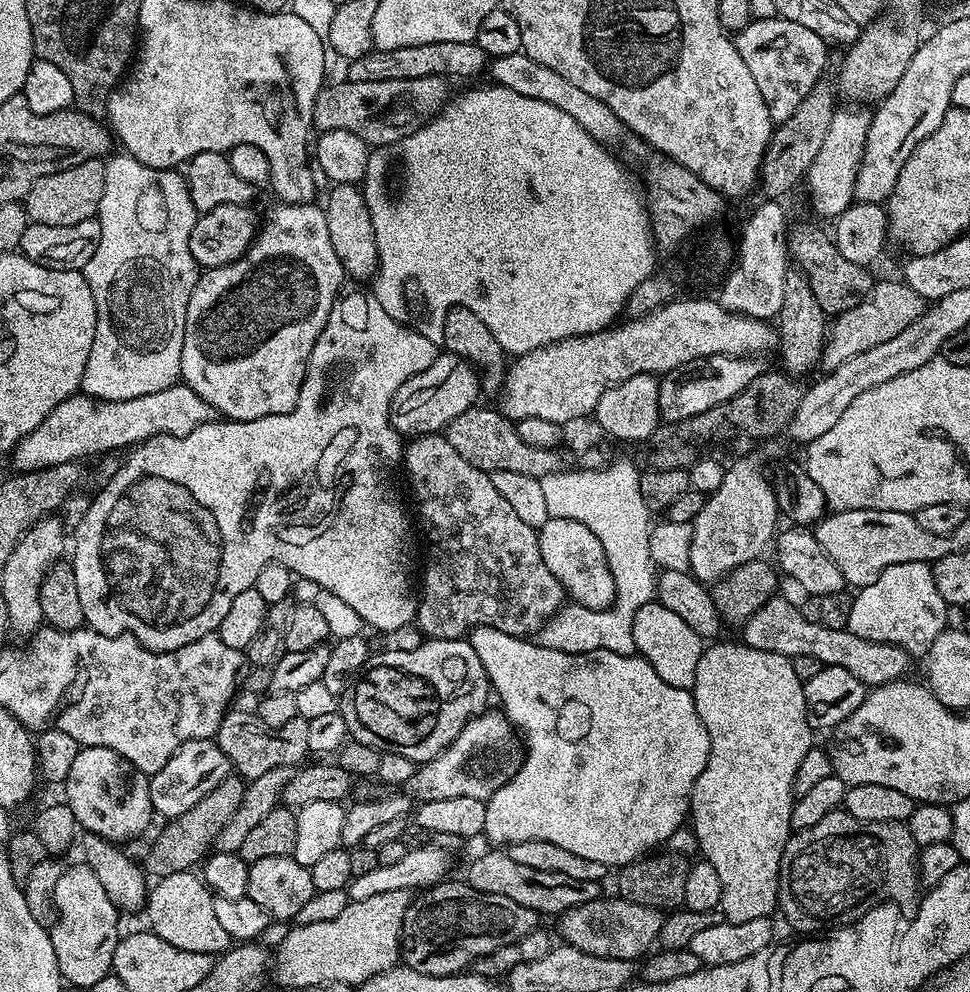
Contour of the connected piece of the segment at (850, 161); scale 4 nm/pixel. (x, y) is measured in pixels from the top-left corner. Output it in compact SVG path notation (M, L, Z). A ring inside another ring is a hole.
M844 107L834 114L830 122L830 134L826 134L822 141L822 150L818 150L814 162L810 162L806 177L808 192L812 195L812 204L816 207L817 214L829 218L840 216L854 202L854 182L858 178L858 170L864 157L866 134L872 122L871 115L863 107Z

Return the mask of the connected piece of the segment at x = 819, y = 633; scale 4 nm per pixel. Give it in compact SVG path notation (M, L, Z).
M775 594L760 609L754 610L742 629L743 643L749 644L754 650L770 650L789 658L813 656L817 665L842 666L842 670L850 670L850 674L854 674L854 678L858 678L869 689L893 684L909 675L909 654L897 644L870 642L866 638L858 638L858 634L847 628L831 628L806 622L799 607L795 603L792 605L782 594Z

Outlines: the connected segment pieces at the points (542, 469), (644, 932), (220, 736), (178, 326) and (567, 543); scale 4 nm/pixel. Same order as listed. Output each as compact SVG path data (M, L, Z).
M473 406L468 408L454 422L450 422L446 429L446 435L450 446L470 462L478 470L489 474L510 470L514 474L530 474L535 480L541 480L546 475L554 475L565 467L561 454L555 448L539 448L529 446L518 438L518 430L515 423L509 420L503 412L492 408L480 408Z
M601 898L582 902L582 906L574 906L559 913L559 920L561 936L559 939L563 943L578 950L586 950L586 954L598 954L600 958L618 958L636 962L653 951L660 938L664 916L659 908L638 906L638 902L619 898L613 900Z
M234 708L224 716L214 739L235 773L251 781L273 768L301 765L309 755L308 726L308 721L296 716L275 734L255 712Z
M114 156L106 164L108 179L112 182L102 194L98 213L102 238L94 258L82 269L90 294L94 294L96 325L94 346L90 346L90 358L86 358L80 387L93 400L142 398L142 394L166 390L181 379L186 306L198 279L198 265L188 245L198 211L191 201L188 181L179 171L160 170L153 175L156 177L152 184L116 184L124 172L125 157Z
M549 516L538 533L542 559L550 573L561 583L567 599L590 610L611 608L613 600L616 599L616 587L611 578L602 542L595 536L594 531L574 518Z

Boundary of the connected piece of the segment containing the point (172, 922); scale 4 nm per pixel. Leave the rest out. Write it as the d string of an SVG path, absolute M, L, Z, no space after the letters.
M178 871L177 874L159 877L149 889L146 905L150 930L179 949L221 955L231 947L232 941L215 915L213 898L208 885L195 871Z

